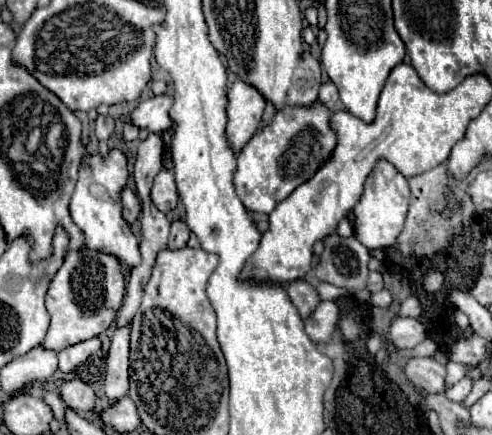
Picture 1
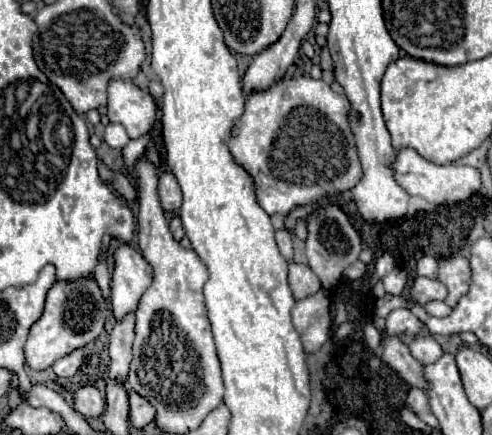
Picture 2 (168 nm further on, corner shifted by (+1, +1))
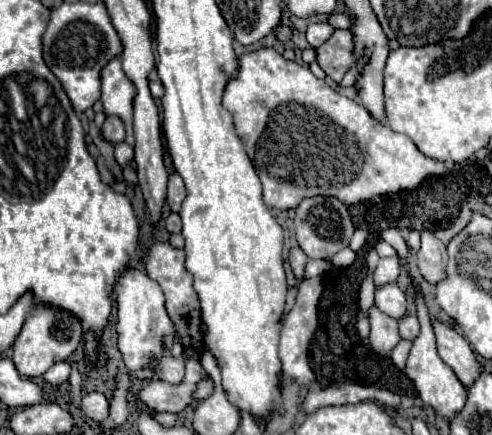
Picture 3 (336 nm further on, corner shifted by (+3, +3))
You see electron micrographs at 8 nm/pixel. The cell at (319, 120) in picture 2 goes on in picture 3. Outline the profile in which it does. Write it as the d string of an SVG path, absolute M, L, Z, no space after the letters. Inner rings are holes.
M261 48L257 52L249 52L245 56L239 58L239 74L235 76L235 80L231 80L225 88L225 94L223 94L223 108L227 108L233 116L233 124L235 124L235 132L237 136L241 138L245 150L247 150L247 156L251 158L259 178L261 178L261 184L263 184L263 202L269 206L269 208L279 208L279 210L291 210L291 208L297 208L299 202L303 198L311 198L311 196L335 196L339 198L341 202L345 204L361 204L361 202L367 202L371 198L377 198L377 196L385 196L385 194L395 194L395 192L401 192L401 190L415 190L415 186L419 186L419 182L423 182L423 178L431 178L431 176L447 176L447 174L459 174L461 168L459 166L447 166L443 162L437 162L437 160L431 160L427 156L423 156L419 152L419 148L411 142L411 138L407 138L405 134L397 134L393 132L389 126L381 126L377 124L371 114L361 106L357 104L355 100L339 94L335 88L331 88L325 80L313 76L313 72L307 68L307 66L301 66L297 62L289 62L285 60L281 54L277 54L273 48Z

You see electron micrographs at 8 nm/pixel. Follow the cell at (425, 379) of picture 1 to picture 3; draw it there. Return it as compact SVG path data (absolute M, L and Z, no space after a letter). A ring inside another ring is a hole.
M405 316L399 320L399 334L403 340L415 340L419 336L419 320L415 316Z

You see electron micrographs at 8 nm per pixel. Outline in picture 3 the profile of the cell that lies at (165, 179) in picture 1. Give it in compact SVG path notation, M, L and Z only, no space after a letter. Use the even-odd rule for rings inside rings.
M179 174L169 176L169 188L167 188L167 204L173 212L179 212L181 202L185 198L185 184Z

